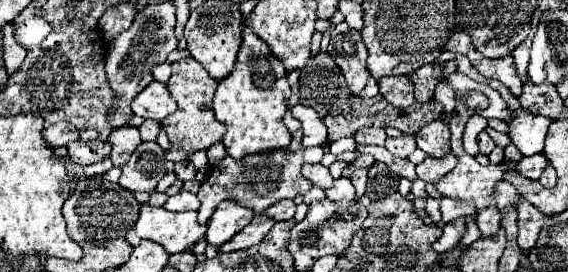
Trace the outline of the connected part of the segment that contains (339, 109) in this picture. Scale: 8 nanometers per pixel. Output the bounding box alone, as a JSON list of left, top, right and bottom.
[299,53,443,143]

